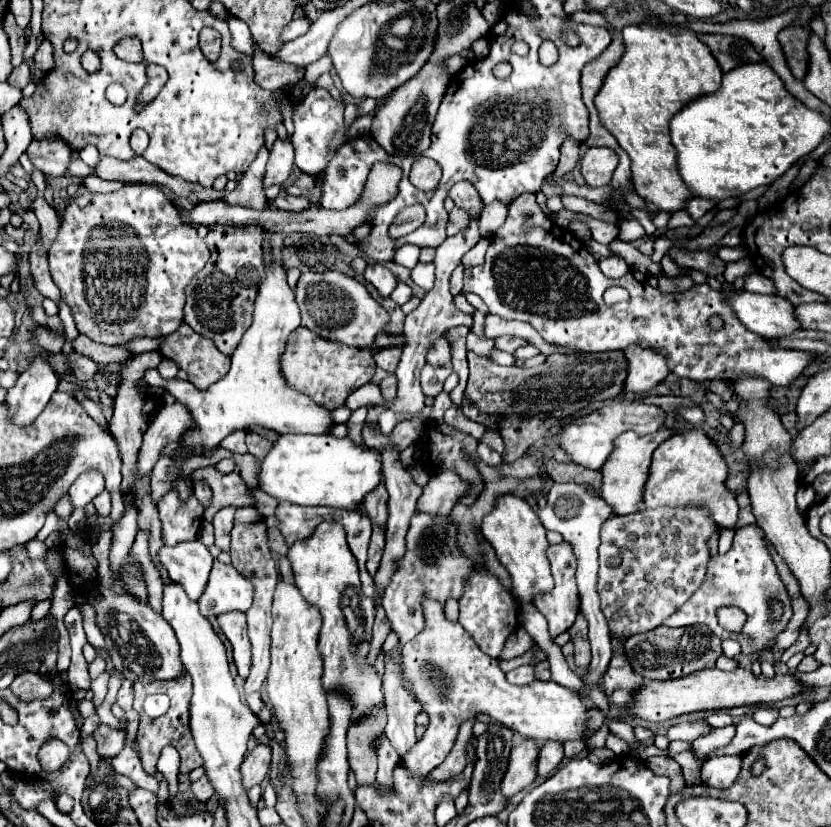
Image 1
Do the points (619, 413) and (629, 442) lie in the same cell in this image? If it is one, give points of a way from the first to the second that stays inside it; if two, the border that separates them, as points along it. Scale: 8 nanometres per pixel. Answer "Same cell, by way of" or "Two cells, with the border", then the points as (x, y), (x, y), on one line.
Two cells, with the border (601, 470), (606, 459), (608, 459), (613, 451), (614, 441), (618, 435), (624, 434), (626, 431), (650, 434), (664, 426)

